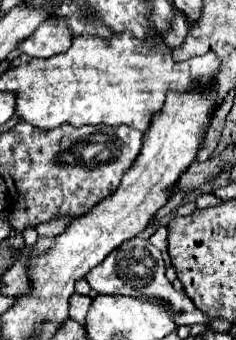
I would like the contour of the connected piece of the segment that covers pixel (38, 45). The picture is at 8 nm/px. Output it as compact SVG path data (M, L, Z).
M58 19L44 21L28 39L18 43L18 51L32 57L52 57L70 47L72 33Z

